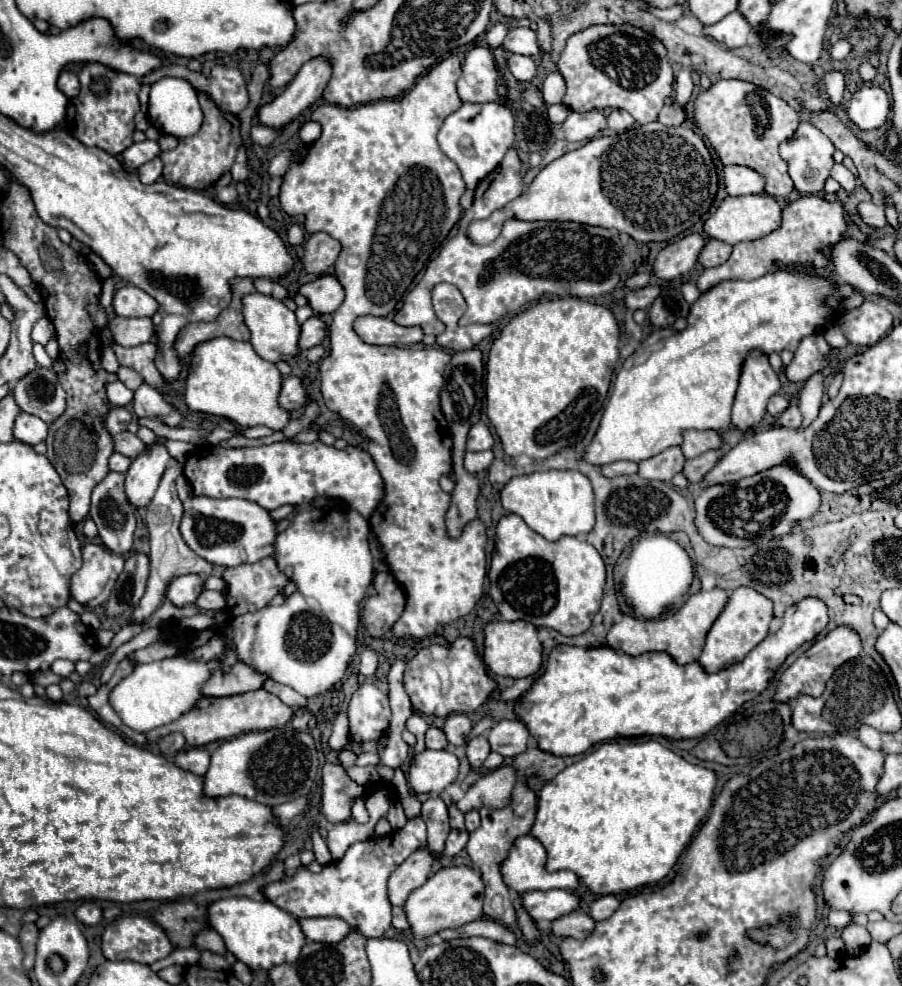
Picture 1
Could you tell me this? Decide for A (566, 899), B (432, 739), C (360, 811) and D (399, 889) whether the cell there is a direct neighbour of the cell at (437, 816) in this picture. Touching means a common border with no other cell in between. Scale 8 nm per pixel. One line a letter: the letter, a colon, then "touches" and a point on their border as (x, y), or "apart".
A: apart
B: apart
C: apart
D: touches (431, 850)

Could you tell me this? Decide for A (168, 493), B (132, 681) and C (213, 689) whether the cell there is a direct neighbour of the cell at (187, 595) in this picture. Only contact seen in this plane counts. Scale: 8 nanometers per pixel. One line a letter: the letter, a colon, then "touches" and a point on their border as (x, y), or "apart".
A: touches (182, 575)
B: apart
C: apart

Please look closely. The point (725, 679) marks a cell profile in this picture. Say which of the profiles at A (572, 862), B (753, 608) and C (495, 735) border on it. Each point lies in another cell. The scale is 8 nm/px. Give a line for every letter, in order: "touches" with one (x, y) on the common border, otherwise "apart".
A: touches (612, 740)
B: touches (732, 663)
C: touches (525, 725)

